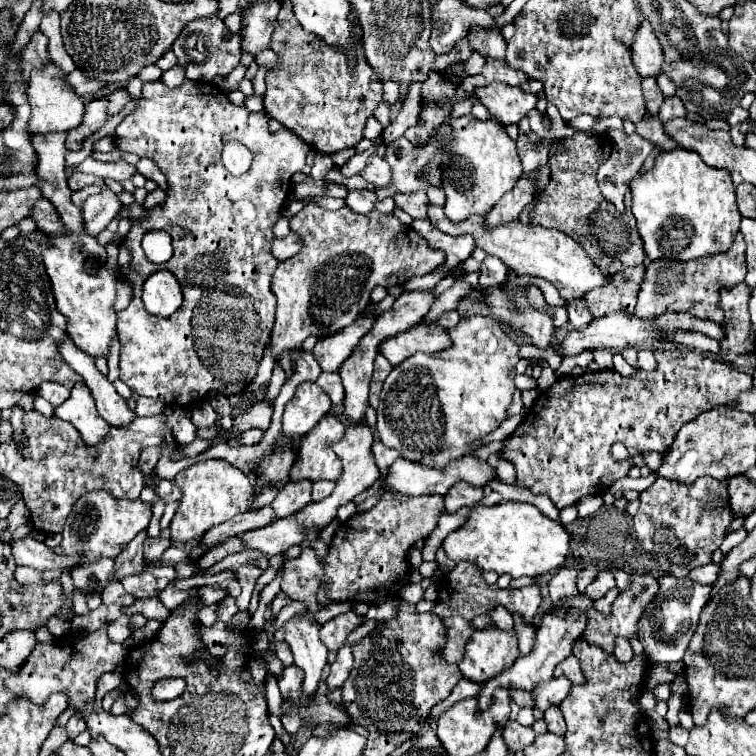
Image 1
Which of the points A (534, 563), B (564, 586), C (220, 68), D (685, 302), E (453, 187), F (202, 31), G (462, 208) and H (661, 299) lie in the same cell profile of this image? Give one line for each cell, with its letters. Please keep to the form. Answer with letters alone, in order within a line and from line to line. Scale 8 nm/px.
A
B
C F
D H
E G

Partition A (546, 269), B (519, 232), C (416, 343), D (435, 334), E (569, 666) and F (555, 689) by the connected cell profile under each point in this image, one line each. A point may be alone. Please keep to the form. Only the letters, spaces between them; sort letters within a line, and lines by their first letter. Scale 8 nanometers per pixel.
A B
C D
E
F

